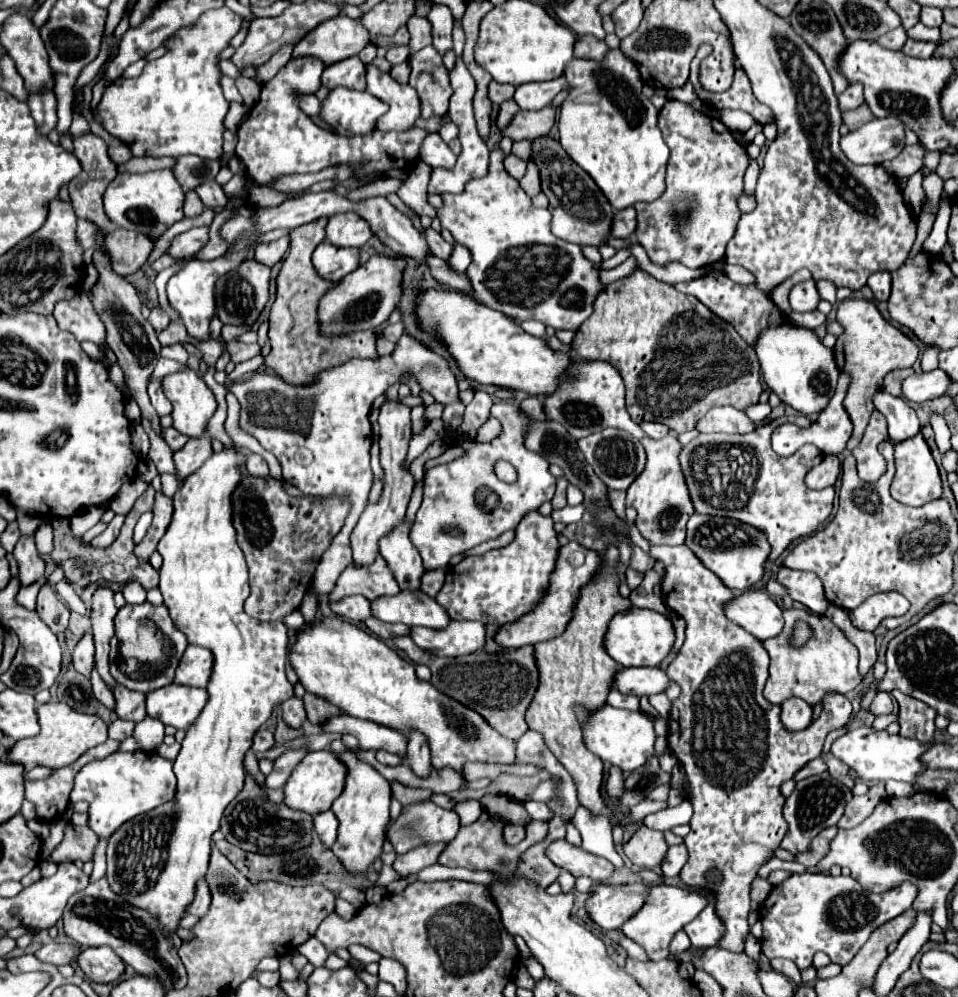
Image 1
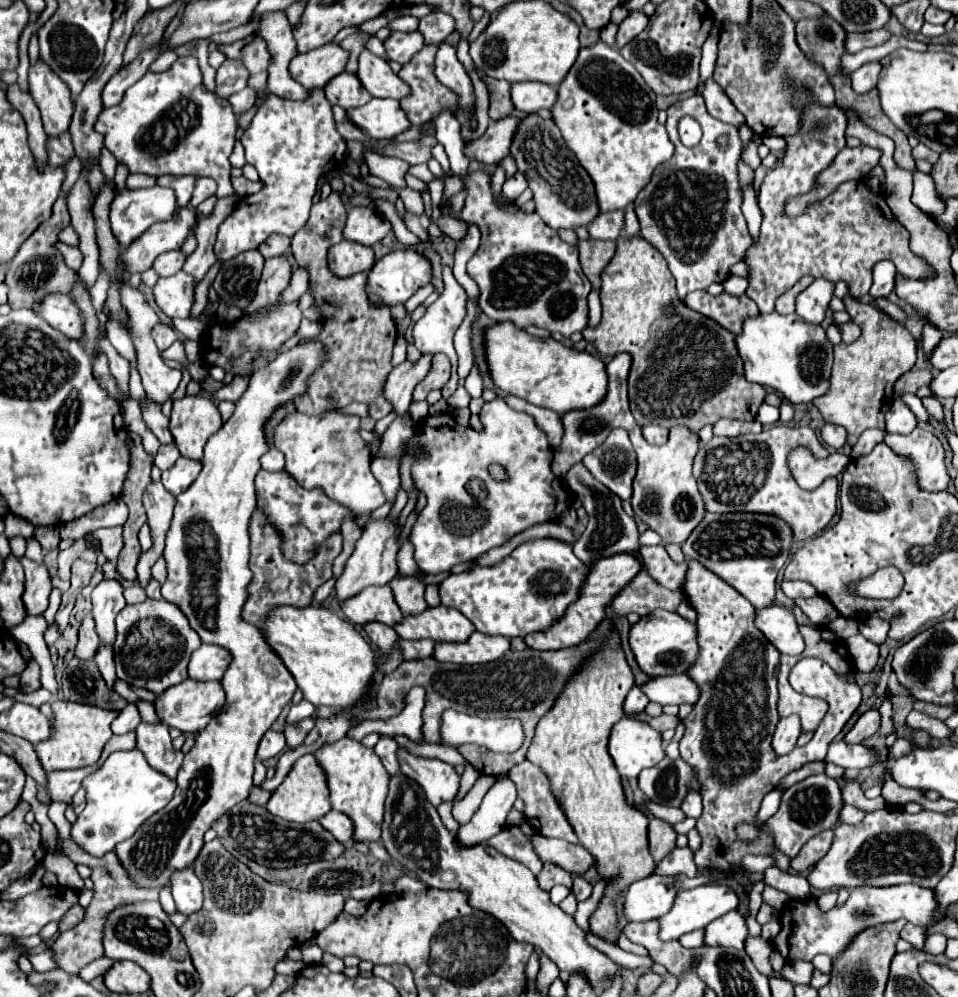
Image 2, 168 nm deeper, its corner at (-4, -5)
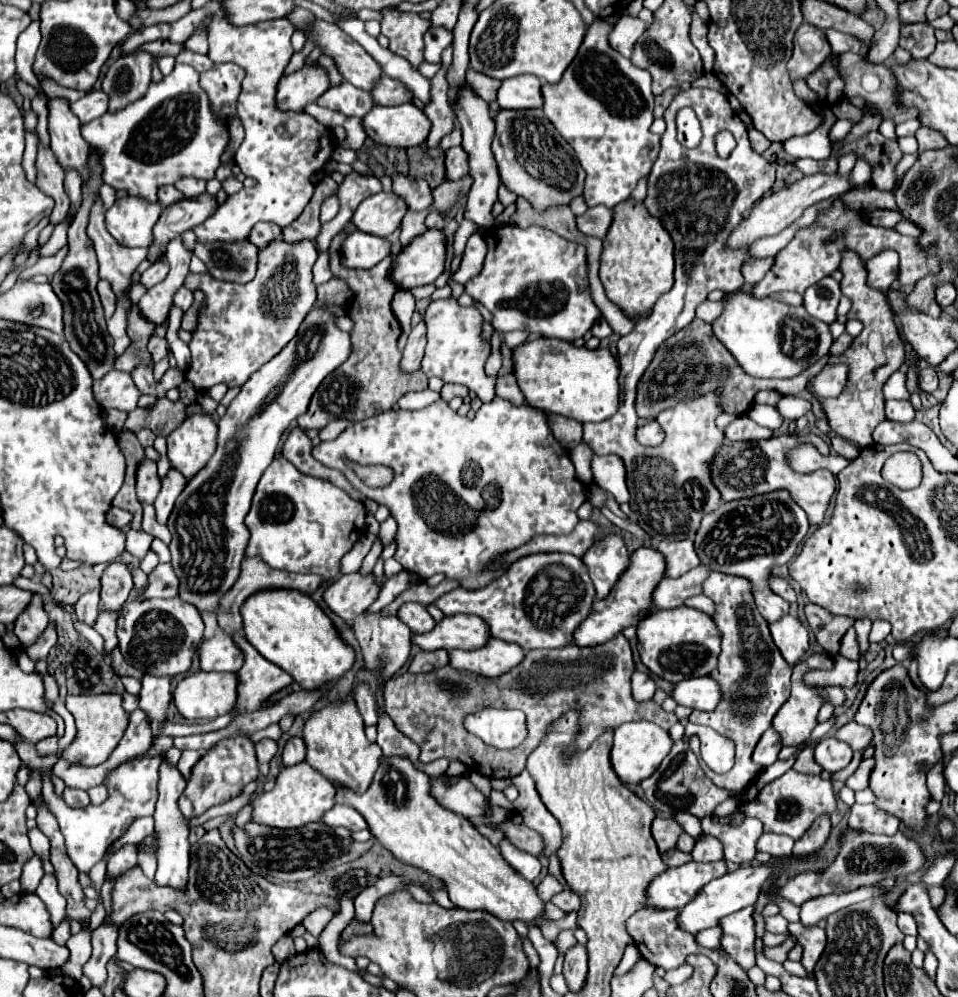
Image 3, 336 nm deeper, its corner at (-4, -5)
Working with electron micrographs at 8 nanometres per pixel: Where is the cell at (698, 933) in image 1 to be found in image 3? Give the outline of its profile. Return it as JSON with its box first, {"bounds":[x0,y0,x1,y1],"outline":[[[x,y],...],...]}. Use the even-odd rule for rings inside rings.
{"bounds":[721,907,755,969],"outline":[[[745,907],[741,911],[735,911],[733,915],[727,915],[721,919],[721,947],[737,959],[743,969],[751,969],[755,965],[755,953],[753,953],[753,941],[755,941],[755,923],[753,923],[753,907]]]}

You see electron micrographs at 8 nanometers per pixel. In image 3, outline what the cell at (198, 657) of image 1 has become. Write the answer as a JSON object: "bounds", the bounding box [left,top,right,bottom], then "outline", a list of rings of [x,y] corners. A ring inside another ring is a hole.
{"bounds":[199,633,243,671],"outline":[[[217,633],[205,639],[199,647],[201,671],[237,671],[243,665],[243,653],[235,647],[233,639],[225,633]]]}

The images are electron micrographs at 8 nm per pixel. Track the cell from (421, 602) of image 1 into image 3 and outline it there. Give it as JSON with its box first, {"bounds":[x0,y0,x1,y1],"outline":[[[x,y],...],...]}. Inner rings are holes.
{"bounds":[411,615,491,651],"outline":[[[447,615],[433,631],[425,635],[413,635],[411,643],[425,651],[435,649],[479,649],[491,637],[489,625],[477,615]]]}

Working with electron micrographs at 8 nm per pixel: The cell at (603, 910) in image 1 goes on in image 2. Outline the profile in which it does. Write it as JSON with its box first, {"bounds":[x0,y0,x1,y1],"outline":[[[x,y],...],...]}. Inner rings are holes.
{"bounds":[625,873,677,921],"outline":[[[651,873],[649,877],[635,881],[625,893],[625,917],[629,921],[649,921],[663,917],[677,897],[677,877],[663,877]]]}

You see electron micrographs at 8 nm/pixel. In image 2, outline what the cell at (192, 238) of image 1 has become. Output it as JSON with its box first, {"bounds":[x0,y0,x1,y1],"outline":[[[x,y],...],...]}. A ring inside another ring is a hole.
{"bounds":[153,251,185,277],"outline":[[[171,251],[171,253],[159,255],[153,263],[153,269],[159,277],[169,277],[169,275],[175,275],[177,271],[181,271],[183,263],[185,263],[183,251]]]}

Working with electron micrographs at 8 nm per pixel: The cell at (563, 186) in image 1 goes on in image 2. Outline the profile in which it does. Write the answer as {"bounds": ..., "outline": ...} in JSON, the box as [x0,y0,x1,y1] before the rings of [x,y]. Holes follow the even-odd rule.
{"bounds":[509,113,599,229],"outline":[[[535,113],[523,117],[513,135],[509,153],[517,163],[517,171],[521,171],[529,181],[535,213],[551,229],[573,229],[577,225],[589,225],[597,217],[599,207],[593,181],[577,161],[575,153],[565,145],[559,127],[551,119],[543,119]]]}

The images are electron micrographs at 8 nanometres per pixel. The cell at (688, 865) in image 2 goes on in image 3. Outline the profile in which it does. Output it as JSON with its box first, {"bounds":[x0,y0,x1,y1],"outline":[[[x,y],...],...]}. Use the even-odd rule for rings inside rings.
{"bounds":[661,849,693,867],"outline":[[[669,849],[669,851],[665,851],[661,857],[663,857],[663,863],[665,863],[667,867],[679,867],[679,865],[685,865],[685,863],[693,861],[693,857],[691,857],[689,853],[683,853],[683,851],[679,851],[679,849]]]}

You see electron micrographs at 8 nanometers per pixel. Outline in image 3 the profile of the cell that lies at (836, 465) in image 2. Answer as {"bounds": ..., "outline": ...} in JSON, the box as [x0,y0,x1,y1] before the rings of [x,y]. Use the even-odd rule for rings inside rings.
{"bounds":[787,443,851,475],"outline":[[[803,443],[793,447],[787,453],[787,463],[797,471],[797,473],[813,473],[819,469],[827,469],[833,475],[837,475],[845,465],[849,465],[851,461],[845,461],[841,455],[837,453],[829,453],[829,455],[821,455],[815,445],[811,443]]]}

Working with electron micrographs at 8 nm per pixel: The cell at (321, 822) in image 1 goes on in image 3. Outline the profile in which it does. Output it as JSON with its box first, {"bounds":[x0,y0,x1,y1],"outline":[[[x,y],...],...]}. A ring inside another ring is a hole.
{"bounds":[323,805,367,831],"outline":[[[335,805],[333,809],[329,809],[323,819],[325,825],[329,827],[347,827],[349,831],[361,831],[367,829],[365,819],[353,809],[353,807],[345,807],[345,805]]]}

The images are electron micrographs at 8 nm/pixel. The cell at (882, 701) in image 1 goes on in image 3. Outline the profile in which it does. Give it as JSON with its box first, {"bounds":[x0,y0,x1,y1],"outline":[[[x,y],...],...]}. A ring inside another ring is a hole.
{"bounds":[835,721,873,751],"outline":[[[851,721],[851,723],[843,725],[843,727],[837,731],[835,737],[837,737],[839,741],[847,743],[853,751],[857,751],[857,749],[867,747],[867,745],[873,741],[873,729],[861,725],[861,723],[857,723],[857,721]]]}

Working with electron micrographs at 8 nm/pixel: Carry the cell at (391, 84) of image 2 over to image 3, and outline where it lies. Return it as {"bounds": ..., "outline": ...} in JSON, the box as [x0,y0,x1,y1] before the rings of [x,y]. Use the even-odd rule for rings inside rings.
{"bounds":[305,19,383,91],"outline":[[[317,19],[305,31],[309,31],[309,35],[315,39],[317,47],[321,47],[325,55],[331,55],[335,59],[343,79],[357,89],[371,91],[373,83],[377,83],[375,79],[383,77],[377,61],[337,25]]]}

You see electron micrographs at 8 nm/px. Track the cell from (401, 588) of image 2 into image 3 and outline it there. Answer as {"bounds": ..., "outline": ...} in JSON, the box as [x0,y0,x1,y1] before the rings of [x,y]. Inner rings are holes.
{"bounds":[397,603,435,633],"outline":[[[403,603],[397,611],[399,619],[413,631],[413,633],[425,633],[435,627],[435,619],[427,613],[427,609],[419,603]]]}

